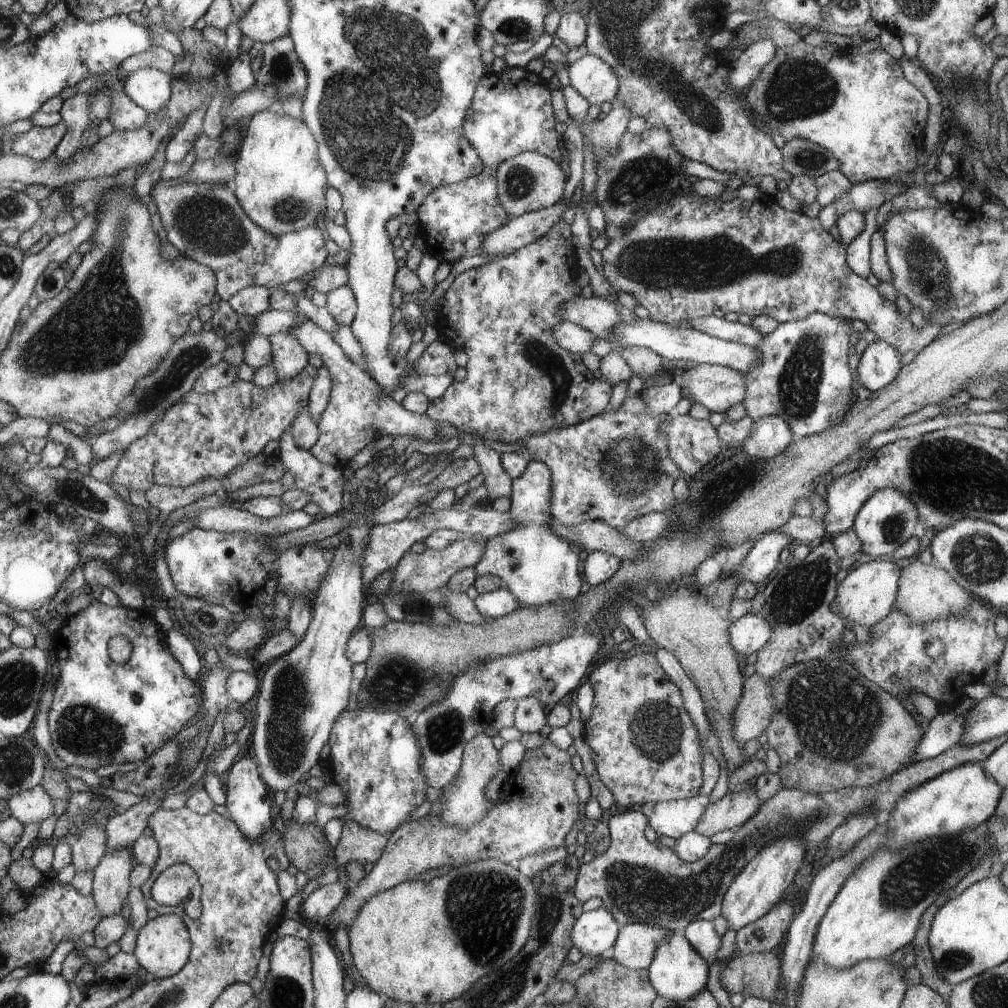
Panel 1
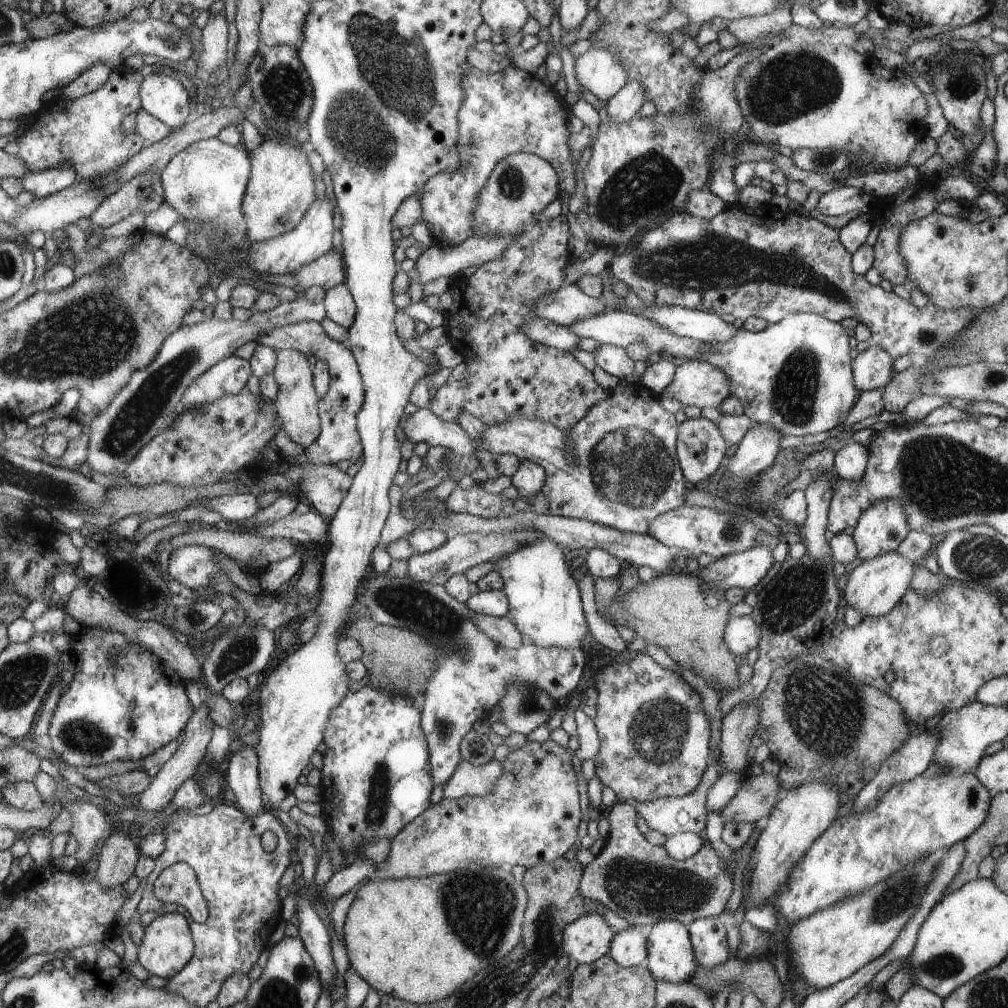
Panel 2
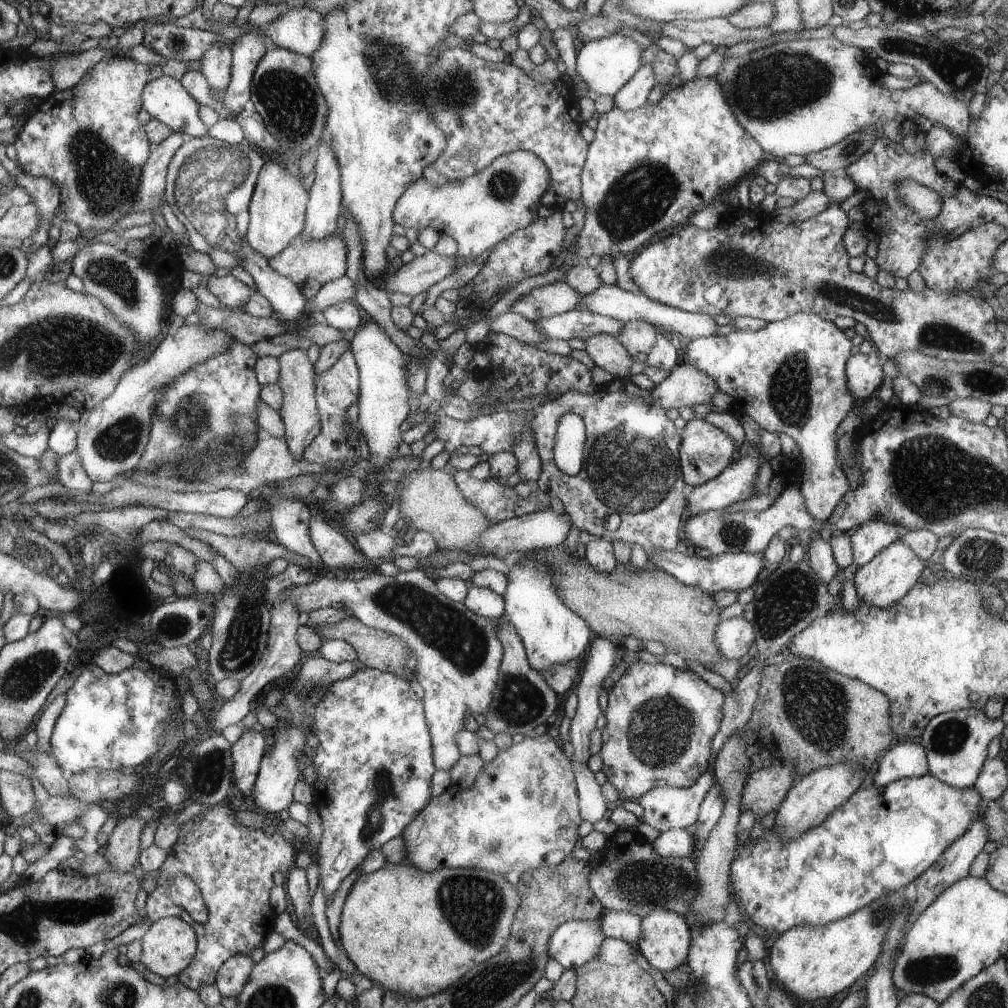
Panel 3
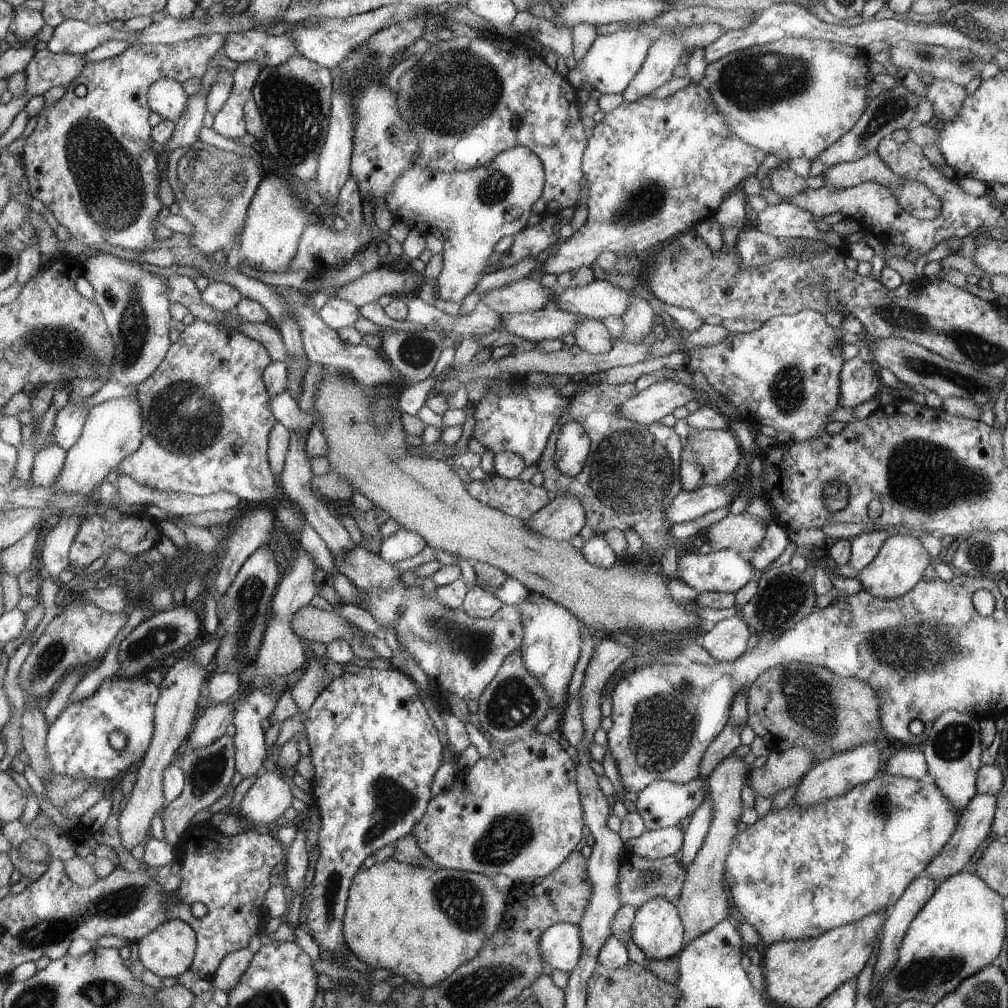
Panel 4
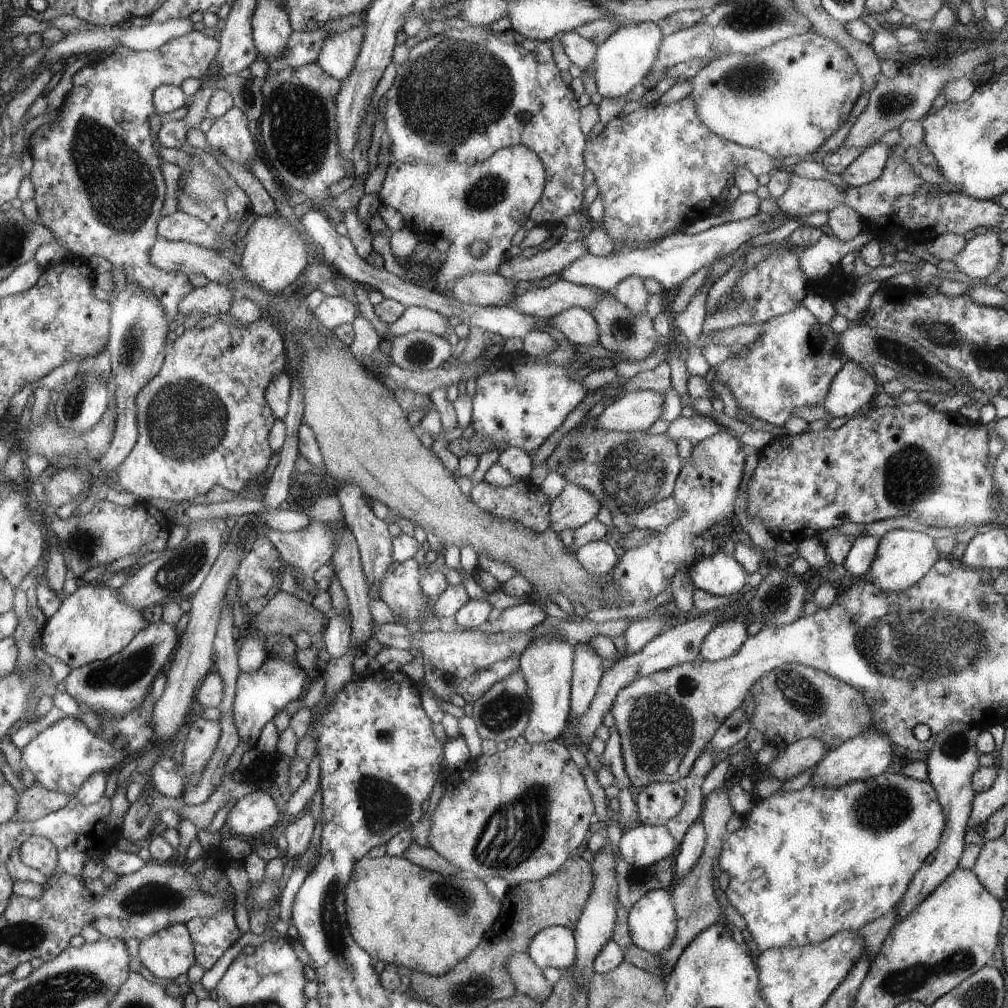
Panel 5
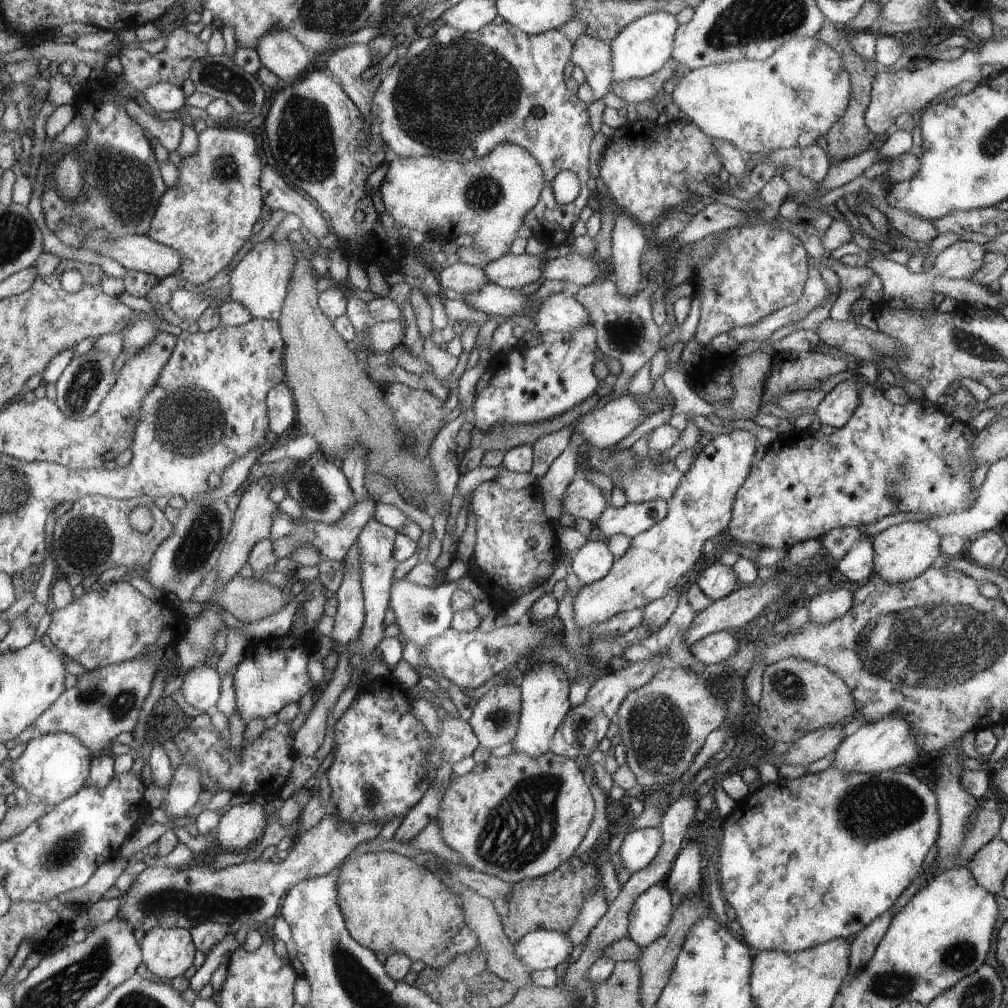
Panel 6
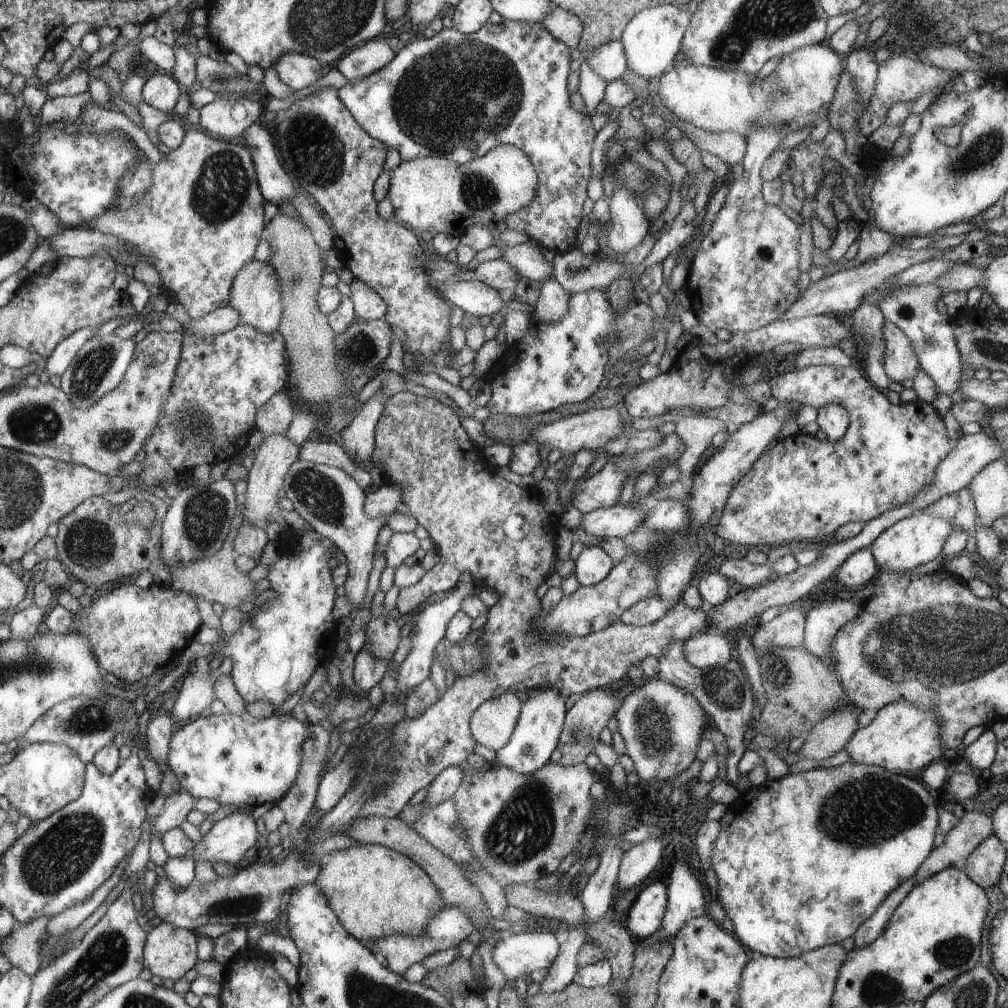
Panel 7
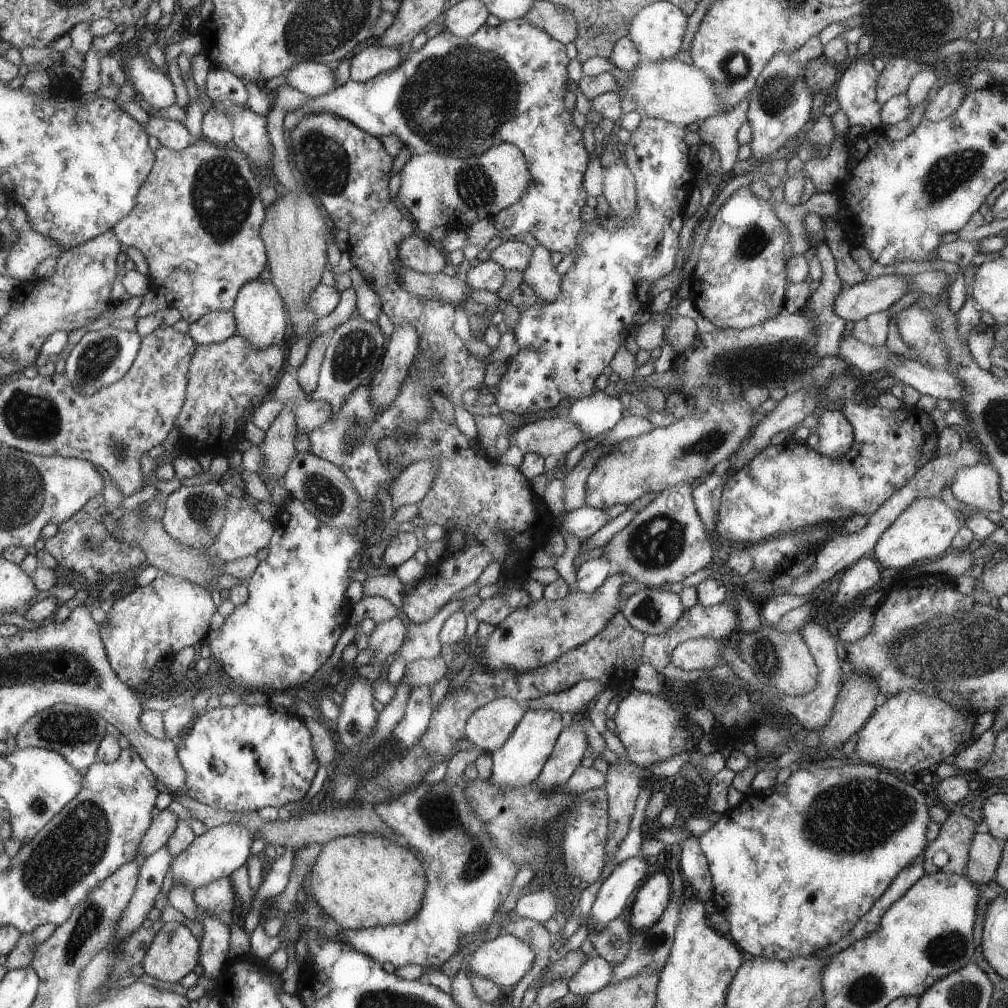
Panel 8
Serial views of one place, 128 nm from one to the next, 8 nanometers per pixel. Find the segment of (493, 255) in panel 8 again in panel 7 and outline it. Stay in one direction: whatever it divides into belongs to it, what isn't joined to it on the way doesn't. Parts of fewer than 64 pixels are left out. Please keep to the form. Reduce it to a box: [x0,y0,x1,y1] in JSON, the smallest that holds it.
[502,240,553,281]

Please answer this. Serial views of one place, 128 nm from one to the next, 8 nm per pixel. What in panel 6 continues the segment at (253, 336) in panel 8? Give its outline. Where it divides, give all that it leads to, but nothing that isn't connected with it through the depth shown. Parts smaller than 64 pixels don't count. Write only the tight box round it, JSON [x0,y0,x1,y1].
[230,237,296,321]

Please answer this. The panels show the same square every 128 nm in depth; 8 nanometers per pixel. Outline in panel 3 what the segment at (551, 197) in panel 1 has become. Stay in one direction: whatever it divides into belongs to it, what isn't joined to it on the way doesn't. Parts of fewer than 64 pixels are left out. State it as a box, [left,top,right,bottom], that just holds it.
[394,150,550,268]

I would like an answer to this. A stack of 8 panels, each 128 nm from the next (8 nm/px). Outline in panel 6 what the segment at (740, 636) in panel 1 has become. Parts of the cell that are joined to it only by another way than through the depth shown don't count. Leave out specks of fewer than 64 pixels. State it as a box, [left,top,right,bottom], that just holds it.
[689,631,738,665]

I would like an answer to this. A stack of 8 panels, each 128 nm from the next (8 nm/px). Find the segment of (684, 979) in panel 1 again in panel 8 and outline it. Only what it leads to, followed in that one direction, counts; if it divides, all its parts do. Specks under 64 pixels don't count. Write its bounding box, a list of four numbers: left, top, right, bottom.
[630,872,670,930]

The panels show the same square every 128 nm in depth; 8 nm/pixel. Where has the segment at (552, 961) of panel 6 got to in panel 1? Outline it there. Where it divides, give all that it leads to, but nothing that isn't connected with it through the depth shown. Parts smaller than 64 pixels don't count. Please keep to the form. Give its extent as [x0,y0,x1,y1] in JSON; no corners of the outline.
[571,906,621,957]

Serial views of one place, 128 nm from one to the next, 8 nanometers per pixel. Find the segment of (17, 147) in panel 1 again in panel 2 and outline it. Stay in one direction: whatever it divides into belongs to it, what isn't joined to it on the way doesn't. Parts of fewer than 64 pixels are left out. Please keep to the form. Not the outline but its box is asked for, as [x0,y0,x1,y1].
[18,64,144,182]

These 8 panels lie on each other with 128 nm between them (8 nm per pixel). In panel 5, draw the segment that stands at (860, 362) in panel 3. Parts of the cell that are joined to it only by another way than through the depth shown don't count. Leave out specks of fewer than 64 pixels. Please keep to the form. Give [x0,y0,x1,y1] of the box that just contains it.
[824,361,874,418]

